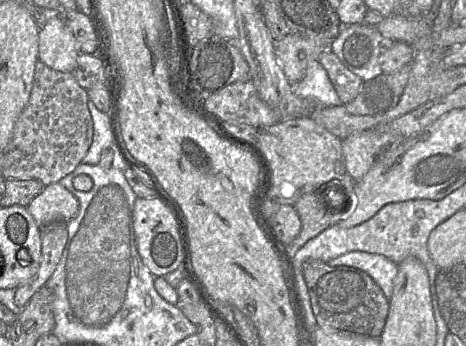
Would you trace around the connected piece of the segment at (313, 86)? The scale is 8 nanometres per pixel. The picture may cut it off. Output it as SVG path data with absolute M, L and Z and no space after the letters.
M317 60L309 61L305 77L291 84L291 91L302 98L313 98L324 107L341 105L326 70Z

